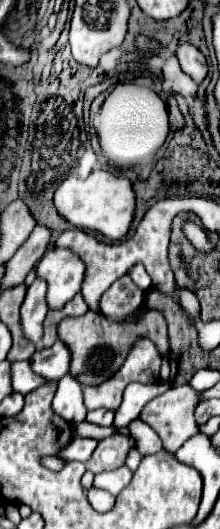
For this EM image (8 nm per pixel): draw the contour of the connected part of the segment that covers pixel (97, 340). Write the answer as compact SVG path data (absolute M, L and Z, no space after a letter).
M149 309L143 319L129 321L129 323L109 323L107 317L99 313L85 313L81 317L67 317L59 323L57 327L59 339L67 345L71 353L71 367L69 373L81 383L81 385L99 385L113 377L119 367L123 365L127 353L139 339L149 339L157 345L161 355L169 353L169 343L167 343L167 321L159 309Z

